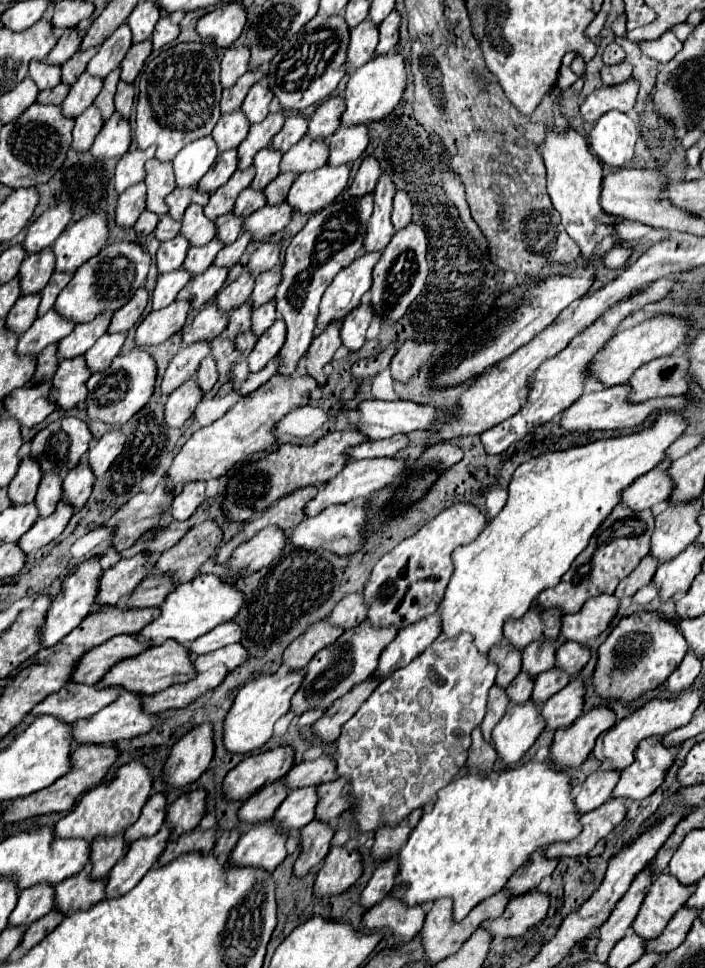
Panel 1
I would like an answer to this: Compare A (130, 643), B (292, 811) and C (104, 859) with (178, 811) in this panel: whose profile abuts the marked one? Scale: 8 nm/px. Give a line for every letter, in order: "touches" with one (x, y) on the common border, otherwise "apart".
A: apart
B: apart
C: apart

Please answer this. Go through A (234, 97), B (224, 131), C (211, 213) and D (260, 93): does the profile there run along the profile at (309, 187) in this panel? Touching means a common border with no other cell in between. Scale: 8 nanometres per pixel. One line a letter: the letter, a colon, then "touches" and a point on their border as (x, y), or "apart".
A: apart
B: apart
C: apart
D: apart

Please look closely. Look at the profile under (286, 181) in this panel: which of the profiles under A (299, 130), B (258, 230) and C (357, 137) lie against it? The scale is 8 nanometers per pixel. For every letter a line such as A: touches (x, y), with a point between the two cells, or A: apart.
A: apart
B: touches (274, 205)
C: apart

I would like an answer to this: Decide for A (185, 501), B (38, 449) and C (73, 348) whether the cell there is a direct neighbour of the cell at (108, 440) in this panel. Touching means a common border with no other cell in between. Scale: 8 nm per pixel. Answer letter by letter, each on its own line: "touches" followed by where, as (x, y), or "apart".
A: apart
B: touches (88, 448)
C: apart

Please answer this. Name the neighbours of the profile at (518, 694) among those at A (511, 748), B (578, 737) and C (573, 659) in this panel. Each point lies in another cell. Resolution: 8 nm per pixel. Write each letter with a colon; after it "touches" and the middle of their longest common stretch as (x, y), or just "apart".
A: touches (518, 703)
B: apart
C: apart

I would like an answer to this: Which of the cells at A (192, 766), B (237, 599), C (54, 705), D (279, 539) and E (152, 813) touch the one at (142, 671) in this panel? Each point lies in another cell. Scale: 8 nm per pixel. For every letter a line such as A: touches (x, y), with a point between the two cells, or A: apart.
A: apart
B: touches (172, 640)
C: touches (110, 685)
D: apart
E: apart

